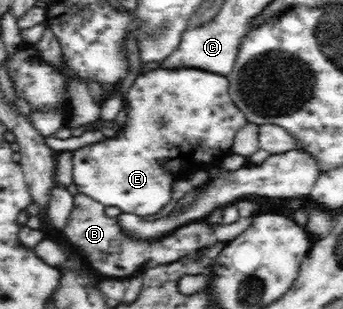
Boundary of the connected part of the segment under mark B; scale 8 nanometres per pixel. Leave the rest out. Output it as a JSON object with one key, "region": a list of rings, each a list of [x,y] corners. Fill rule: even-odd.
{"region":[[[78,193],[73,198],[73,209],[69,218],[69,225],[63,229],[67,241],[89,259],[89,265],[101,278],[124,279],[138,275],[143,267],[151,264],[170,264],[179,261],[184,256],[193,254],[201,248],[212,246],[217,242],[214,227],[204,220],[194,221],[175,228],[171,233],[159,240],[133,240],[133,236],[125,234],[117,224],[117,218],[105,214],[105,206],[95,199]]]}

